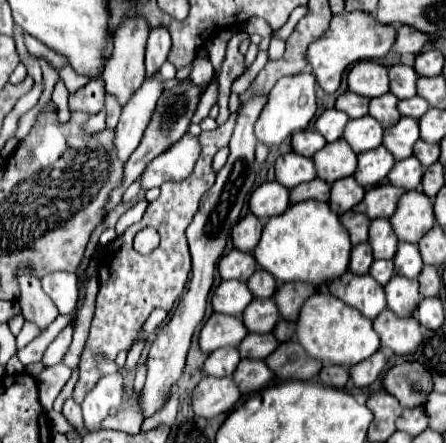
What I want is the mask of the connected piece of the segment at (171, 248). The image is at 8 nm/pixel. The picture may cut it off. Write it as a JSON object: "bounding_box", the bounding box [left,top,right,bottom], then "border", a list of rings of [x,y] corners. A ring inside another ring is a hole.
{"bounding_box":[72,114,236,404],"border":[[[232,114],[218,130],[202,132],[198,136],[200,158],[196,160],[192,174],[180,182],[162,184],[160,198],[148,204],[144,218],[138,224],[130,226],[122,236],[118,236],[106,248],[102,248],[100,264],[98,264],[100,292],[96,298],[96,314],[90,326],[90,336],[80,358],[80,380],[74,388],[74,396],[72,396],[74,402],[82,404],[84,394],[88,394],[88,390],[92,390],[92,386],[96,386],[96,382],[104,376],[98,368],[98,358],[114,362],[122,350],[130,348],[130,344],[134,342],[140,326],[146,322],[150,312],[158,306],[162,306],[164,310],[170,310],[176,298],[182,294],[190,272],[190,252],[188,252],[184,232],[192,222],[194,214],[198,212],[200,198],[214,184],[216,174],[212,170],[212,158],[220,148],[228,146],[228,140],[234,130],[234,122],[236,122],[236,114]],[[146,226],[152,226],[158,230],[160,246],[144,256],[134,250],[132,240],[136,232],[140,232]]]}

